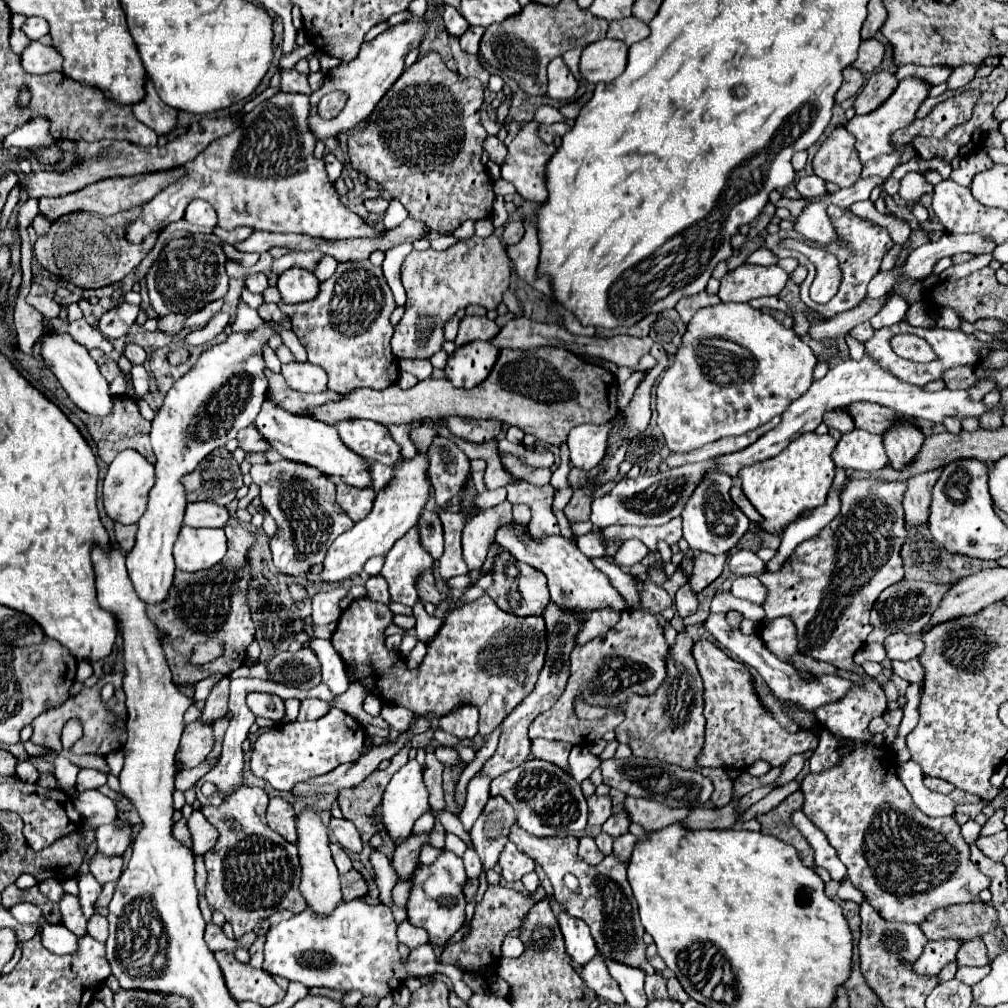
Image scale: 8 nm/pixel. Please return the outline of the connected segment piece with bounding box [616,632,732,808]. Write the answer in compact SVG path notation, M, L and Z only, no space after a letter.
M680 632L676 636L676 642L670 646L668 656L666 656L666 678L658 686L658 690L652 696L640 698L634 696L626 706L622 706L626 720L616 728L616 740L620 744L628 744L634 752L634 756L646 756L646 758L656 758L662 762L676 764L684 770L698 770L706 778L712 780L714 784L714 794L712 802L716 808L722 808L730 802L732 798L732 780L728 778L726 770L722 768L700 768L696 766L694 758L698 750L702 750L704 744L704 686L700 672L696 668L696 662L692 658L692 644L694 640L686 634Z

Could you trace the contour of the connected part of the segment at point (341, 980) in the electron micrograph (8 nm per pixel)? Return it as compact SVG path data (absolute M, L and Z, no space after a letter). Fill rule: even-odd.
M364 898L342 902L338 910L330 914L330 918L318 918L312 910L306 908L302 914L272 926L266 936L264 970L274 976L302 982L306 988L328 986L342 992L360 990L364 996L374 994L378 998L398 990L408 976L446 974L456 976L456 994L462 1000L472 996L466 982L462 982L462 972L454 966L442 966L436 962L430 944L412 950L408 962L404 964L398 952L396 920L392 910L384 904L368 904Z

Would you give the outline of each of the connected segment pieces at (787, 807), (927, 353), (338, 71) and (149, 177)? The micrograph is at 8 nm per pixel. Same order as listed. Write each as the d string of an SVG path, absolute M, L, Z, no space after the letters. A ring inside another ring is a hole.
M798 790L798 792L790 794L784 802L780 802L776 808L772 808L770 812L756 816L756 820L762 826L760 828L762 834L772 834L772 836L776 836L776 838L792 844L798 850L802 862L808 868L814 868L816 866L814 864L814 850L810 848L810 844L806 842L806 838L802 834L798 834L798 830L792 824L792 812L796 812L796 810L802 808L802 798L804 796Z
M896 334L892 340L892 350L900 356L900 358L906 358L906 360L914 360L914 362L932 362L936 360L936 354L932 350L932 346L918 338L918 336L912 336L912 334Z
M426 12L422 18L412 16L410 20L396 24L392 28L388 28L386 32L382 32L380 36L376 36L370 44L364 44L358 52L358 56L350 62L342 62L340 66L332 68L330 72L326 72L324 84L320 90L316 90L310 96L310 130L314 130L316 138L328 138L328 136L338 136L340 132L352 130L356 128L360 122L364 122L370 112L374 110L374 106L380 102L380 98L386 94L386 90L398 80L398 76L404 72L404 60L408 56L410 50L418 48L424 42L424 36L428 32L428 24L434 20L432 12ZM334 90L342 90L348 92L348 102L344 106L344 110L330 120L320 118L318 114L318 102L324 94L334 92Z
M172 168L160 174L142 174L138 178L106 178L100 182L94 182L82 190L76 190L66 196L42 196L38 200L38 214L42 214L46 220L54 222L66 214L72 212L96 212L100 216L114 216L122 210L130 210L134 206L144 206L144 202L152 200L160 190L164 190L168 184L176 182L176 178L182 176L182 168Z

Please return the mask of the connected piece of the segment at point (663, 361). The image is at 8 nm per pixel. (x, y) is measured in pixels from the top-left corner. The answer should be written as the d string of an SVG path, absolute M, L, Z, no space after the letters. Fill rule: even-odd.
M658 344L652 346L652 356L658 360L658 364L648 372L646 380L636 388L636 394L628 408L622 412L622 419L616 423L608 434L608 448L606 454L614 454L610 462L606 462L606 474L598 480L598 486L602 486L608 480L614 480L618 474L618 464L624 460L624 452L630 443L630 440L646 430L650 422L650 388L658 374L668 366L668 354L662 350Z

